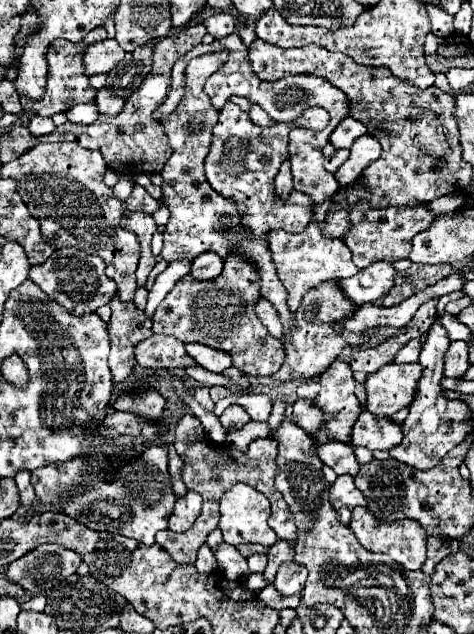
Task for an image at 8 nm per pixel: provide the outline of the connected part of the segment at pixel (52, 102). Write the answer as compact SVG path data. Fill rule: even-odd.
M94 29L82 43L70 43L70 41L64 41L64 39L56 39L52 43L52 47L48 49L48 55L46 55L48 57L48 85L46 85L44 99L32 101L32 99L26 99L26 97L20 97L22 109L36 113L36 115L42 115L42 117L50 117L54 113L66 113L78 103L94 103L96 91L90 87L88 75L84 73L82 57L84 57L84 51L86 51L88 45L104 41L104 39L106 39L106 29Z

